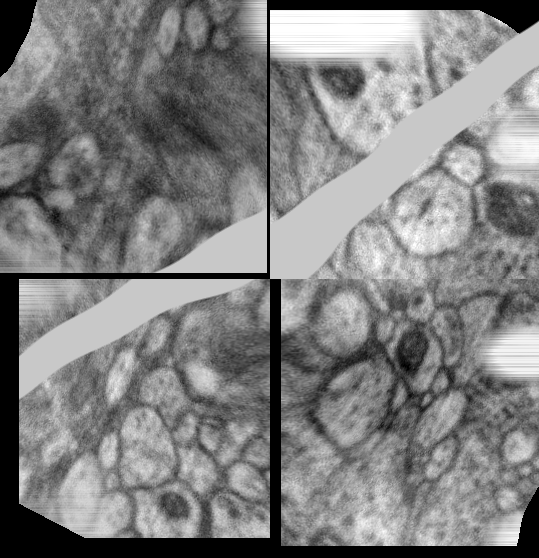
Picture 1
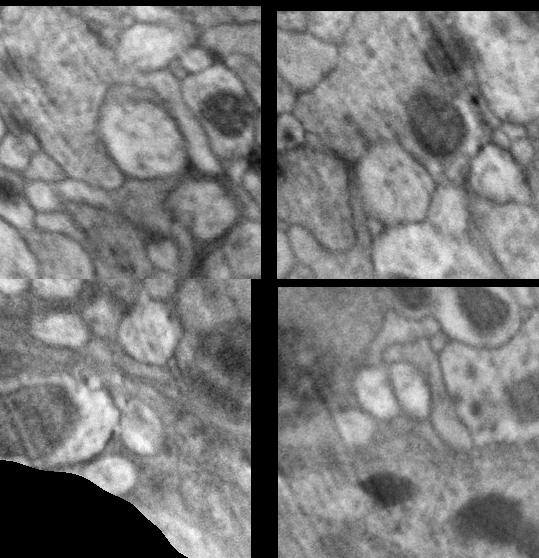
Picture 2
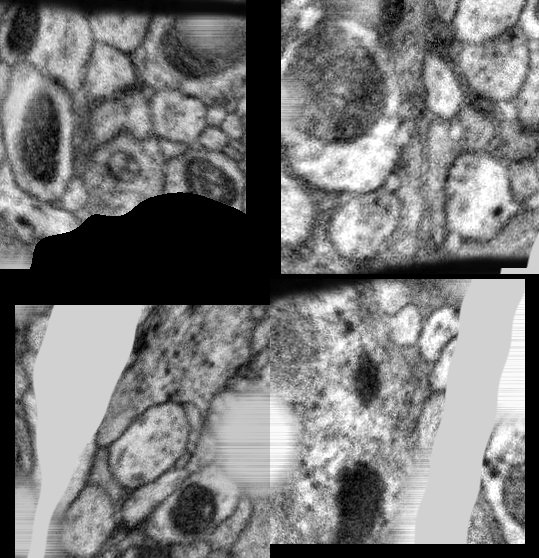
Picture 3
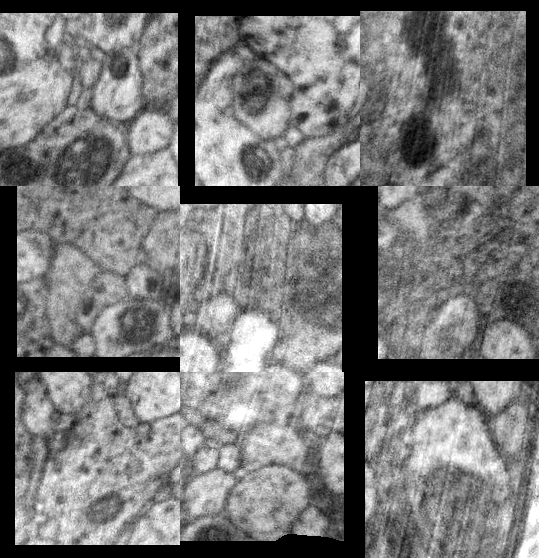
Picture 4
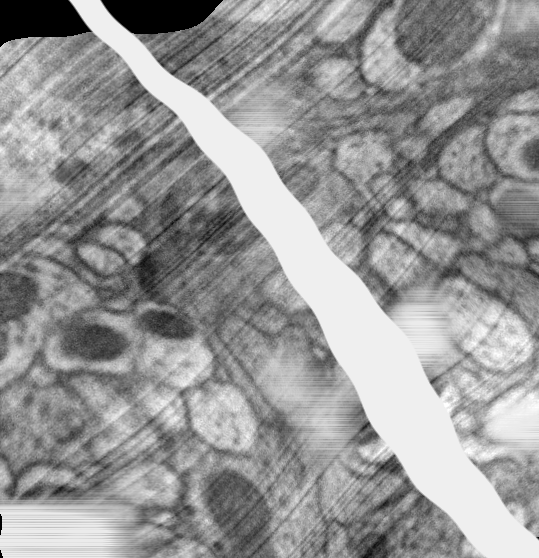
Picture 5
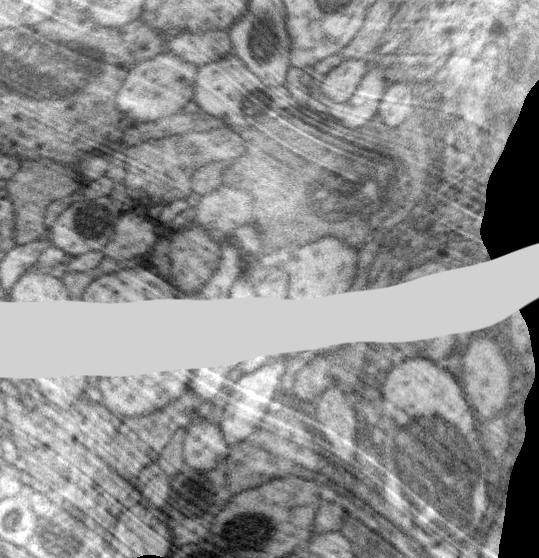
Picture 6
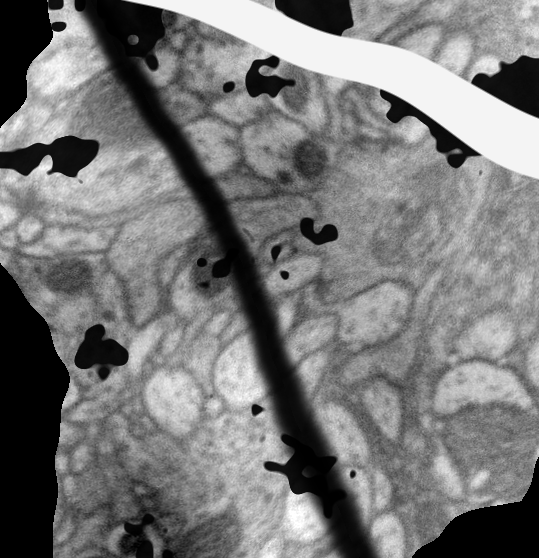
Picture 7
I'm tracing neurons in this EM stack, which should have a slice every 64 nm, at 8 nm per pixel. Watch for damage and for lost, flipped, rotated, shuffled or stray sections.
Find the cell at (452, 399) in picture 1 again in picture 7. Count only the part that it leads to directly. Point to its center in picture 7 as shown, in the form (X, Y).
(174, 400)

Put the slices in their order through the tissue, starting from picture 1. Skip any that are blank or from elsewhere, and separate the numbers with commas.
1, 4, 2, 3, 5, 6, 7

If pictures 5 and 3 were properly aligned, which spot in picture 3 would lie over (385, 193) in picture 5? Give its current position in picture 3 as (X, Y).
(531, 176)

